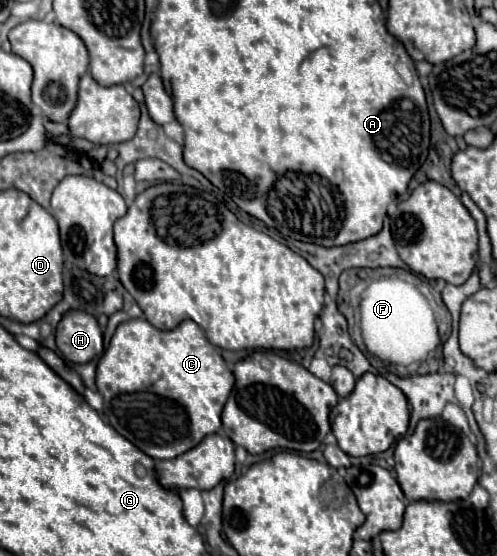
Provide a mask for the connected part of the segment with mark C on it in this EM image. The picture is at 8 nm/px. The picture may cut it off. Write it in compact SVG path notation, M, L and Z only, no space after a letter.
M145 318L123 322L117 326L109 348L97 364L97 392L103 396L105 420L153 460L177 458L179 454L195 448L205 436L219 432L221 412L233 384L233 372L193 320L185 320L169 332L155 328Z

